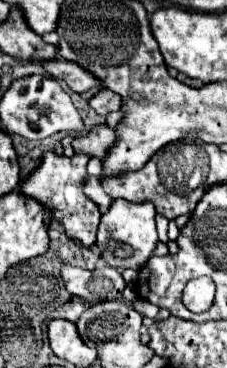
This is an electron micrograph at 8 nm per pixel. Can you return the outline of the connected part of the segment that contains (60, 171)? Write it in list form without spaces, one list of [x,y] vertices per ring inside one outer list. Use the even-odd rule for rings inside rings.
[[[45,152],[39,168],[31,174],[31,178],[23,180],[19,190],[31,198],[37,198],[49,210],[47,222],[59,220],[65,226],[65,232],[69,238],[77,238],[81,240],[85,248],[91,248],[95,244],[95,234],[97,234],[101,214],[99,214],[97,204],[91,202],[83,194],[83,178],[87,176],[87,170],[85,170],[87,160],[89,156],[81,156],[81,154],[73,154],[71,158],[67,158],[67,156],[57,156],[55,152]]]

